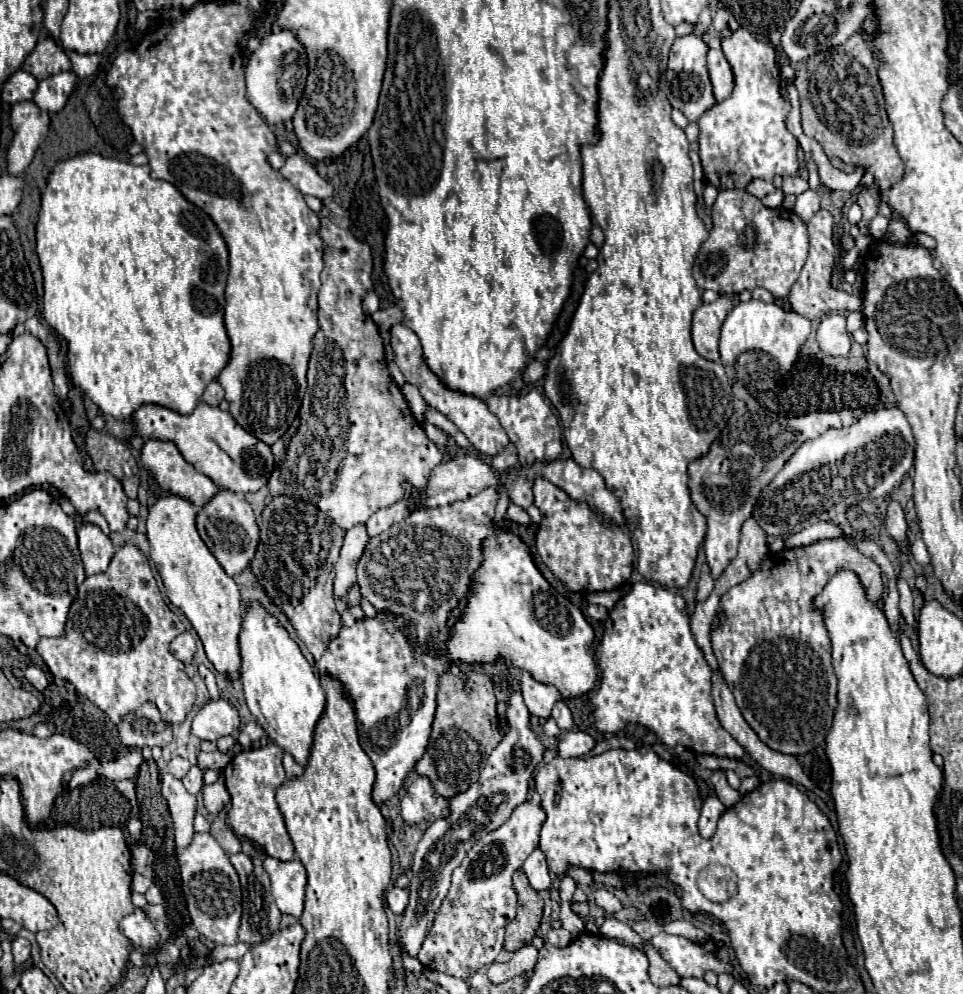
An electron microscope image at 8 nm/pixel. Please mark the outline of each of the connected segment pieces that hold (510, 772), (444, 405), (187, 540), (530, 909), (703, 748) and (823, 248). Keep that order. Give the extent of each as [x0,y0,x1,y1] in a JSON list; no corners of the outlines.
[[398,668,544,956],[390,324,508,456],[148,496,246,678],[504,872,542,952],[590,582,746,760],[788,210,860,320]]

